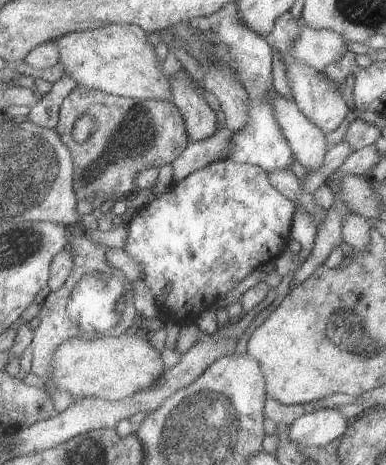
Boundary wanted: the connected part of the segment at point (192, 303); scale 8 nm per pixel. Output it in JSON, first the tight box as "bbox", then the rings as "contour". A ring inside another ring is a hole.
{"bbox":[122,160,296,327],"contour":[[[216,160],[210,165],[191,173],[191,175],[185,177],[177,184],[172,185],[171,183],[165,193],[157,195],[154,201],[145,204],[133,214],[130,223],[127,225],[129,238],[122,249],[142,265],[145,274],[142,275],[141,279],[150,287],[159,309],[166,311],[168,317],[165,319],[167,319],[167,322],[174,321],[180,327],[195,324],[199,315],[213,306],[213,303],[218,302],[219,297],[223,297],[225,293],[236,287],[257,267],[277,259],[283,245],[291,242],[290,230],[292,218],[296,211],[296,204],[271,186],[266,173],[267,171],[257,165],[235,164],[230,160]]]}

